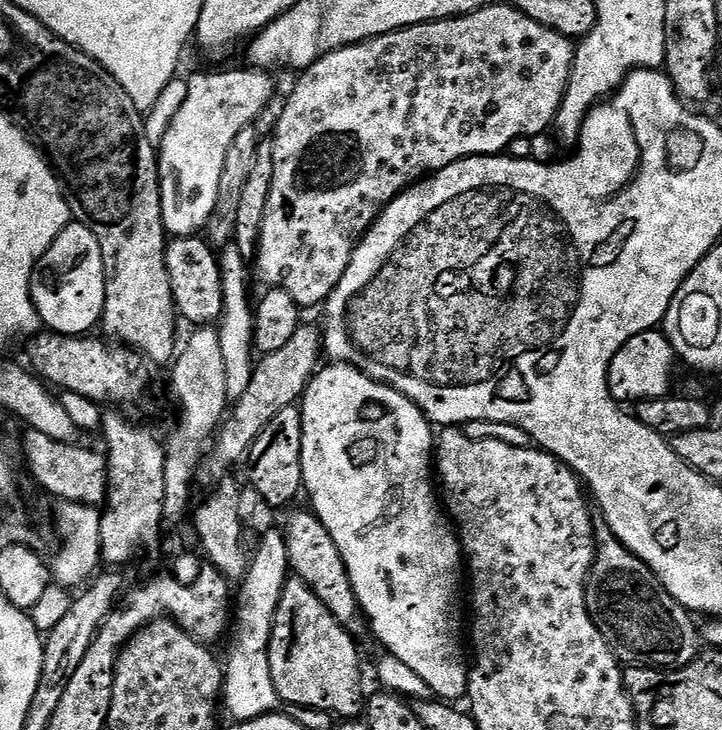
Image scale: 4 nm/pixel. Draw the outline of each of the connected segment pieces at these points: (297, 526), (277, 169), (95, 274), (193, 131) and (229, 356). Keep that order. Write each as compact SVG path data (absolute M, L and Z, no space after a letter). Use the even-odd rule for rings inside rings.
M305 510L296 512L288 520L288 528L283 529L286 550L289 552L289 566L294 573L295 579L306 582L314 594L334 614L334 618L339 624L343 624L349 632L356 634L362 628L362 613L360 603L354 594L354 586L348 577L346 566L342 562L342 554L338 554L338 546L334 546L334 538L322 526L322 522L317 518L315 512Z
M490 2L485 8L478 9L477 12L471 12L465 16L452 16L448 20L431 20L425 24L415 24L409 28L399 28L396 32L390 34L382 34L376 36L373 40L363 40L361 44L352 44L349 48L339 48L333 52L327 52L322 58L318 58L313 64L303 69L299 73L300 81L292 88L292 93L288 96L288 101L284 104L284 109L280 112L280 117L274 120L274 132L276 128L276 137L270 140L272 146L272 153L274 154L274 182L270 186L270 198L266 198L266 214L264 215L264 221L262 222L262 230L260 231L260 247L257 248L254 257L254 263L256 268L260 271L260 276L265 280L265 285L278 286L282 290L286 290L290 294L290 298L294 298L294 302L301 306L307 306L307 304L317 304L317 306L323 305L329 294L336 289L338 282L342 278L342 274L346 274L346 266L350 266L350 258L354 254L357 244L360 239L364 237L364 233L371 228L372 223L376 220L376 217L384 211L384 207L393 200L396 196L399 196L405 188L425 179L429 174L434 172L441 172L446 166L450 166L454 162L459 160L465 160L467 156L494 156L503 153L508 150L508 147L519 138L520 135L524 136L536 136L539 132L544 132L553 127L556 115L558 114L558 106L562 102L564 97L564 91L568 85L568 79L572 73L572 63L576 57L576 44L573 43L569 37L558 34L554 30L550 30L546 26L542 26L538 22L534 22L534 18L530 18L526 14L522 14L517 8L512 7L511 3L504 2L504 4L496 4L496 2Z
M70 222L32 272L32 301L40 323L58 336L88 336L91 328L104 319L105 298L102 246L86 225Z
M247 70L248 72L204 72L187 81L189 93L182 108L170 122L165 137L158 145L158 156L163 167L172 171L176 184L180 187L180 204L172 200L168 190L161 191L162 222L164 231L169 237L183 238L203 233L208 226L210 214L214 214L214 206L218 202L218 182L222 182L222 166L226 158L226 150L230 150L230 142L238 138L243 128L251 128L261 118L263 108L272 100L272 80L267 71Z
M234 240L221 247L218 263L222 278L223 314L218 324L219 346L222 349L222 362L225 363L226 390L229 401L235 402L250 386L255 368L256 354L253 342L253 322L255 311L250 298L248 284L248 264L246 257L238 249Z

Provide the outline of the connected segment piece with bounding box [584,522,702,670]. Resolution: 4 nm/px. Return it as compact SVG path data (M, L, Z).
M600 522L594 528L596 534L596 562L593 564L586 590L586 606L592 621L598 626L602 638L612 647L616 659L628 666L646 668L685 668L691 660L696 659L702 641L698 624L693 613L683 608L676 599L660 585L660 579L651 572L634 553L609 530L607 524Z

